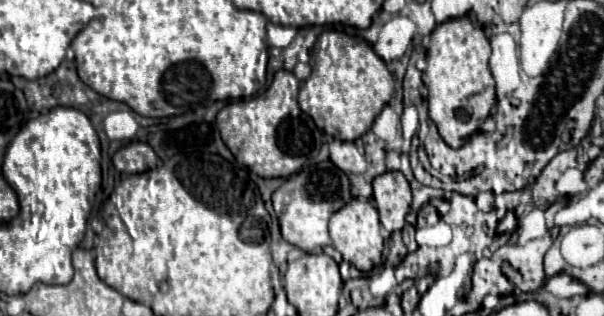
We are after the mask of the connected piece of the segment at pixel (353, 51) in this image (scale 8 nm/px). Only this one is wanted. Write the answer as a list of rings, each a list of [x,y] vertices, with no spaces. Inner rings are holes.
[[[324,31],[316,41],[312,75],[300,87],[298,105],[324,133],[340,141],[356,141],[372,127],[392,93],[392,75],[370,43],[344,31]]]

